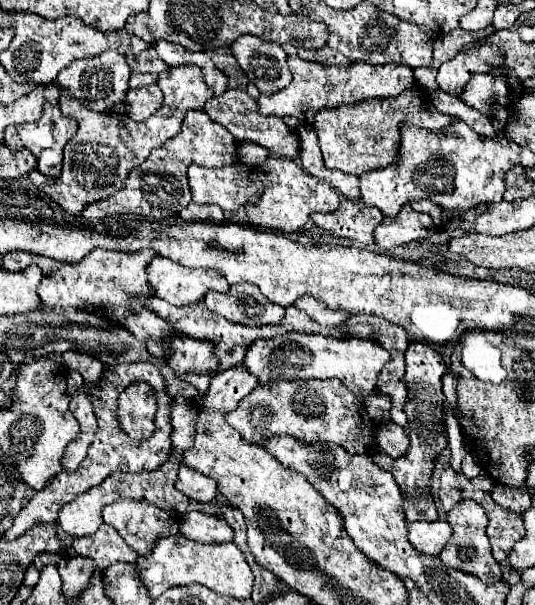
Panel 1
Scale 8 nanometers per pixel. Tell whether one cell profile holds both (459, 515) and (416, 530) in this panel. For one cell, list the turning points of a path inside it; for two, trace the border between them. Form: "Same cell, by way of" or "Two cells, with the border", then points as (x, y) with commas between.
Two cells, with the border (439, 556), (452, 535), (451, 526), (445, 517)

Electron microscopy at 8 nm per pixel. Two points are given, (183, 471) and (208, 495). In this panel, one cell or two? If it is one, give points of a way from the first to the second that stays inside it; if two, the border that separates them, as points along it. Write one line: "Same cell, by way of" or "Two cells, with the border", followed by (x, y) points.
Same cell, by way of (196, 484), (208, 491)

